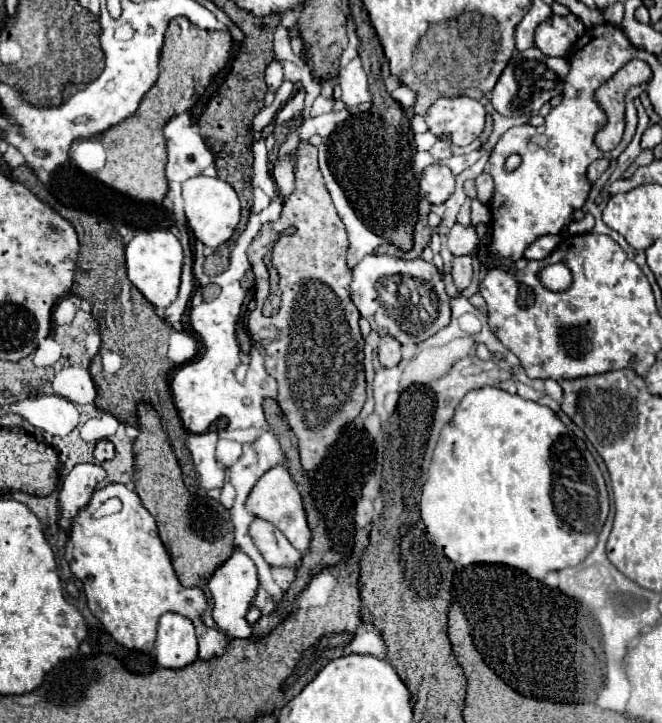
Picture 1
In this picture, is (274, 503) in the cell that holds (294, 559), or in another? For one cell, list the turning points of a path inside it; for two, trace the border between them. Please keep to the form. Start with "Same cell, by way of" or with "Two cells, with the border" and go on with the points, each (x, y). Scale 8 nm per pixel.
Two cells, with the border (255, 518), (259, 517), (274, 525), (303, 554)

